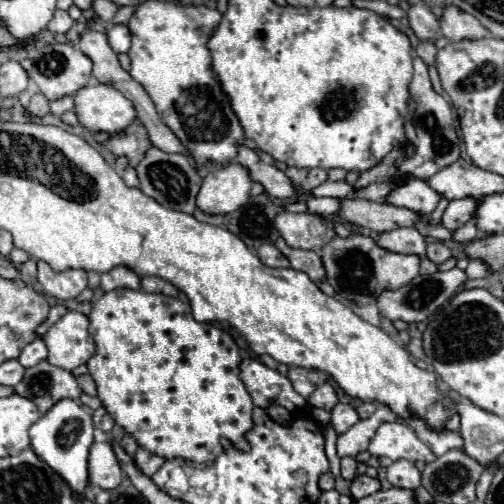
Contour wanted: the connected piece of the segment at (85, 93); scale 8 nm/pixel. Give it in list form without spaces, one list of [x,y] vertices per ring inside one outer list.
[[[107,84],[79,88],[73,100],[79,122],[91,132],[119,132],[135,120],[131,100]]]

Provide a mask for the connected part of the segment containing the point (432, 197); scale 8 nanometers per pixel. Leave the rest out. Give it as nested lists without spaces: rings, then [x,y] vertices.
[[[413,176],[399,180],[397,188],[387,196],[389,204],[419,212],[419,216],[429,216],[437,208],[439,200],[441,196],[425,180]]]

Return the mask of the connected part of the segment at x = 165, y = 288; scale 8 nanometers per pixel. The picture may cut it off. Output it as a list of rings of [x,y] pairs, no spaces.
[[[143,276],[141,278],[141,290],[145,292],[163,292],[167,296],[177,296],[177,288],[163,280],[163,278],[157,278],[157,276]]]

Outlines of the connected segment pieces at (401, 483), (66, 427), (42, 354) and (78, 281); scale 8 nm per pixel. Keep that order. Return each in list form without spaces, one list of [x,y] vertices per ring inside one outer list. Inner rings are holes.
[[[397,460],[387,468],[387,480],[393,488],[419,488],[421,486],[421,472],[409,460]]]
[[[69,398],[61,400],[31,426],[29,436],[31,436],[31,448],[35,450],[35,454],[41,460],[45,460],[57,474],[61,474],[61,478],[71,486],[73,492],[83,496],[85,486],[89,482],[87,456],[93,444],[91,414],[77,400],[69,400]]]
[[[35,338],[31,344],[27,344],[23,350],[21,350],[21,356],[17,358],[21,362],[21,366],[25,368],[31,368],[35,364],[39,364],[41,360],[47,358],[47,346],[41,338]]]
[[[37,262],[37,268],[39,268],[37,280],[43,286],[43,292],[53,298],[73,300],[87,288],[87,272],[85,270],[55,272],[45,262]]]

